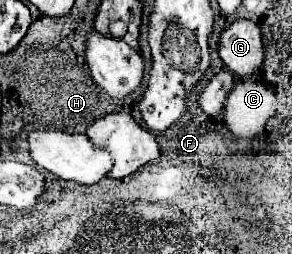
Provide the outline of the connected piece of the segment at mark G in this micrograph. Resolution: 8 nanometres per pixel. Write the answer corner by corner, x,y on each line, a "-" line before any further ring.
248,19
230,23
218,39
218,57
240,77
250,77
260,69
264,59
260,27

